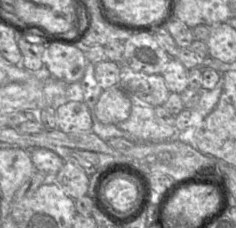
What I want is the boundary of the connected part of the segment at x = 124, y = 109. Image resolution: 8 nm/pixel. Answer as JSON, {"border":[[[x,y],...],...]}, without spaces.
{"border":[[[118,86],[103,89],[95,106],[94,117],[104,124],[117,124],[131,112],[131,98]]]}

